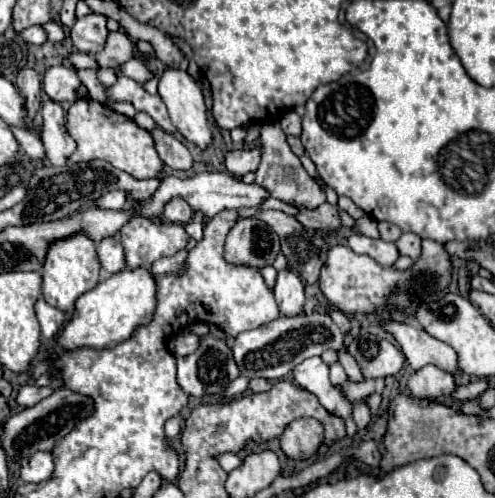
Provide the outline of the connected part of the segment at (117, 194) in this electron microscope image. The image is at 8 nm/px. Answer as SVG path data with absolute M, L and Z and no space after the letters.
M114 190L114 192L106 192L106 196L100 196L96 200L96 206L100 208L108 208L108 210L122 210L128 204L128 196L122 190Z

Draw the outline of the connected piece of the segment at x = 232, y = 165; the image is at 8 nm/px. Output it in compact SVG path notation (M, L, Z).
M258 144L250 150L230 150L226 154L226 168L236 178L242 178L246 172L258 168L258 156L262 156L262 148L258 148Z

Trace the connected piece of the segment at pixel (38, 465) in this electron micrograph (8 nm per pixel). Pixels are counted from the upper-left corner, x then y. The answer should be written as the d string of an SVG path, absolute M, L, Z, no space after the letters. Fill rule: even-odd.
M36 452L26 466L20 470L20 478L24 482L44 482L50 480L54 472L54 454L52 452Z

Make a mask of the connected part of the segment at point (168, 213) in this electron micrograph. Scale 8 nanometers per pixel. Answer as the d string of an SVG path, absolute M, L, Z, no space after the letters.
M174 198L174 200L166 202L164 212L162 212L162 218L168 220L168 222L174 222L174 224L186 224L186 222L190 222L192 214L194 214L194 212L192 212L192 208L186 204L186 200Z

